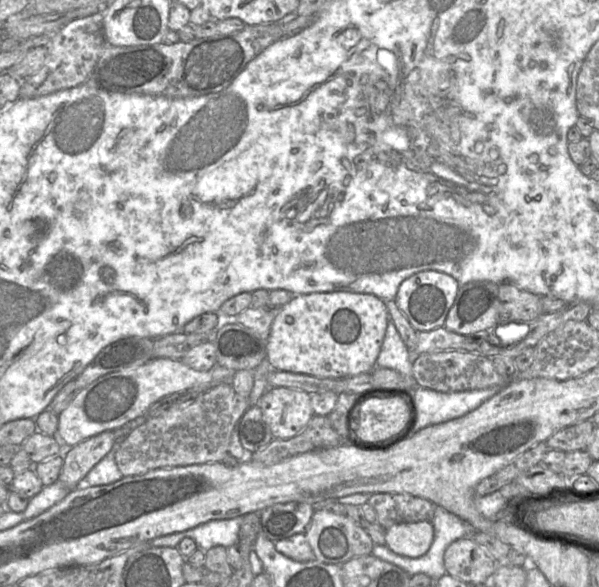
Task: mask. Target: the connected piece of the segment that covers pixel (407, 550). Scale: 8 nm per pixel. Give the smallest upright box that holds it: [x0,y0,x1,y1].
[385,520,433,558]

